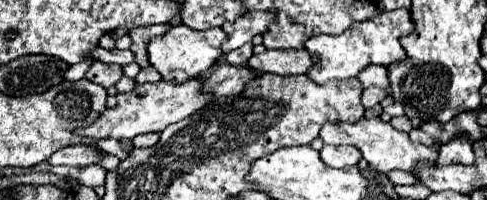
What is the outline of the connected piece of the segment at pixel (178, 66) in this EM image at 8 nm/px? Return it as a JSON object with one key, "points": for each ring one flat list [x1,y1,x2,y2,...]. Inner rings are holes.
{"points":[[172,25,164,35,152,37,146,51,150,65,162,75,162,79,180,83,182,79,192,79,192,75,204,75,220,57,222,41,224,41,224,31,220,27,196,31,184,25]]}

